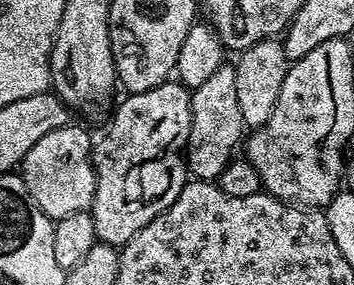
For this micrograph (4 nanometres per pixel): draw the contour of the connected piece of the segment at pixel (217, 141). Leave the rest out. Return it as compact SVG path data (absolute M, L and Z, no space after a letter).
M222 63L215 75L211 75L211 79L207 79L207 83L203 83L203 87L192 90L191 93L191 131L189 132L189 142L185 144L184 159L188 172L192 174L198 181L214 182L220 177L221 172L229 162L234 160L236 151L243 141L243 134L246 132L247 126L243 119L243 111L239 111L239 98L235 95L235 79L237 78L237 70L232 64Z

